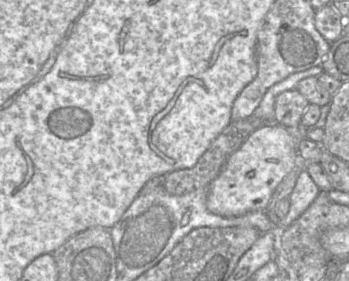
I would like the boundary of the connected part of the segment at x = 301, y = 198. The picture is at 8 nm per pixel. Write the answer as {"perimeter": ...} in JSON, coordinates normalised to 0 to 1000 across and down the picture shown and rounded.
{"perimeter":[[[868,601],[828,694],[831,733],[822,765],[814,776],[797,776],[785,751],[771,751],[765,772],[799,811],[819,815],[891,730],[917,680],[885,616]]]}

